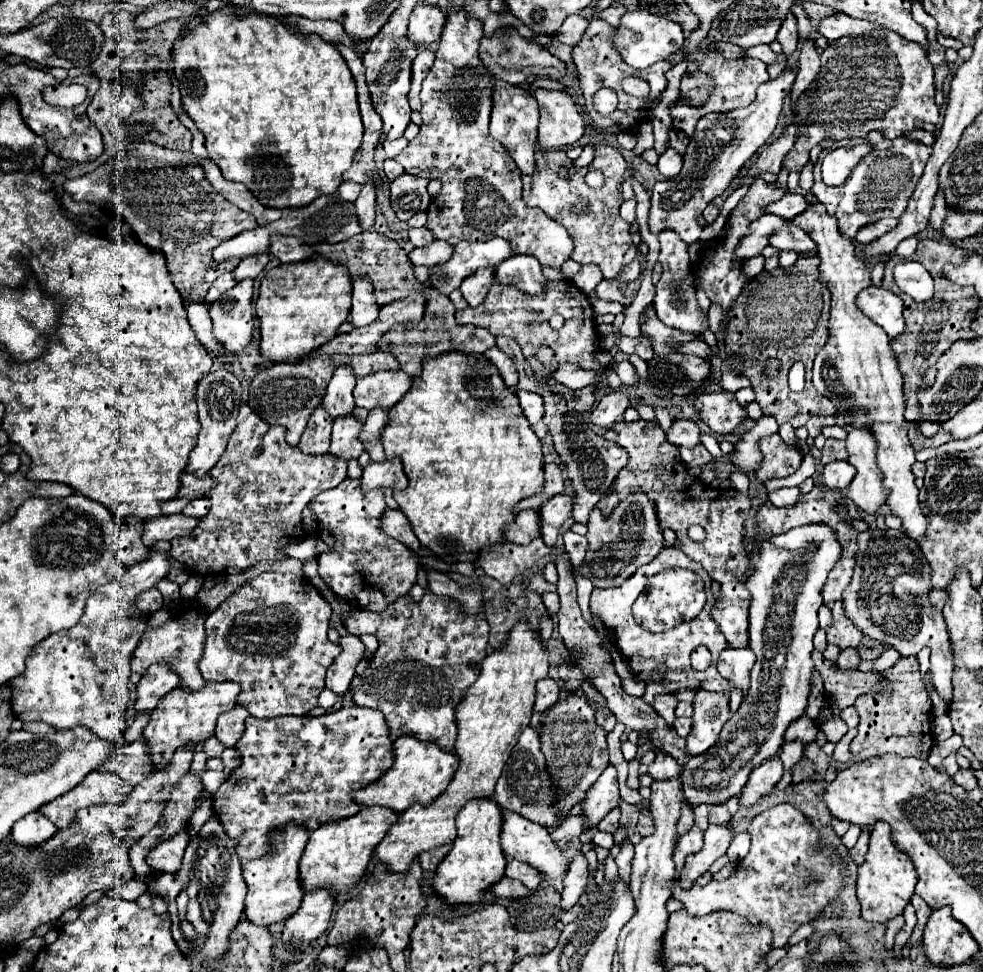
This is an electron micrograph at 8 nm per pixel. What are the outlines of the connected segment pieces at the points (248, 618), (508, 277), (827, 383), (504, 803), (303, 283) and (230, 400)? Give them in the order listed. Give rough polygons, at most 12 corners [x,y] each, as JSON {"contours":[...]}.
{"contours":[[[260,574],[206,618],[198,668],[256,718],[304,716],[340,646],[330,604]],[[516,254],[494,268],[498,284],[528,296],[546,290],[542,264]],[[822,204],[810,232],[832,294],[814,388],[846,432],[870,426],[886,504],[920,542],[904,382],[888,334],[856,306],[866,264]],[[534,728],[514,746],[494,800],[552,828],[556,802]],[[280,264],[256,300],[260,356],[298,362],[348,318],[346,268]],[[224,368],[198,384],[202,430],[186,470],[204,476],[236,428],[242,388]]]}

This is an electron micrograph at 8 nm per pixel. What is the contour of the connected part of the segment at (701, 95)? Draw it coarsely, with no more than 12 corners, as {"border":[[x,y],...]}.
{"border":[[686,72],[680,94],[702,108],[714,90],[714,78],[704,72]]}

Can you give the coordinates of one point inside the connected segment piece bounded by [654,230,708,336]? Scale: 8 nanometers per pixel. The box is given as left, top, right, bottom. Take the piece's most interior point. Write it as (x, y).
(675, 304)

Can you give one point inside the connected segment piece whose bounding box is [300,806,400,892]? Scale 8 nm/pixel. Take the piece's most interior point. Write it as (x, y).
(337, 854)

